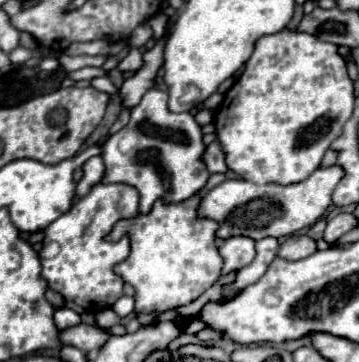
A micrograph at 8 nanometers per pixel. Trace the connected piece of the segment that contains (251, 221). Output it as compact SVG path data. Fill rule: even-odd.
M331 166L317 168L307 180L289 186L253 184L241 178L225 180L203 194L197 216L215 220L219 224L215 236L219 238L249 236L253 240L261 240L265 236L291 236L297 230L313 226L327 212L327 208L331 206L331 194L341 178L343 170L339 166Z

